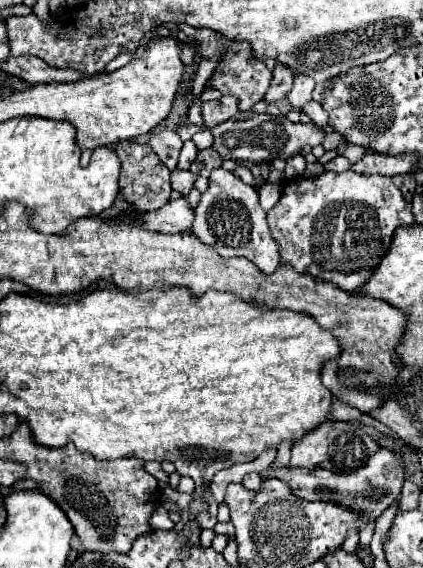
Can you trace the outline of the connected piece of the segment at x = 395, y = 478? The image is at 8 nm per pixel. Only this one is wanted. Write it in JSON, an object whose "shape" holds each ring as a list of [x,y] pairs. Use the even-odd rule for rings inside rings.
{"shape":[[[386,448],[368,457],[366,467],[360,467],[354,473],[334,473],[324,469],[300,469],[300,467],[278,467],[278,469],[264,469],[258,473],[260,479],[280,479],[284,481],[292,493],[298,497],[304,497],[306,501],[336,501],[338,505],[344,505],[348,509],[356,509],[358,513],[364,513],[368,517],[368,525],[360,529],[360,549],[368,549],[370,539],[374,535],[374,521],[396,501],[396,497],[402,491],[404,483],[404,469],[400,467],[396,455]]]}

